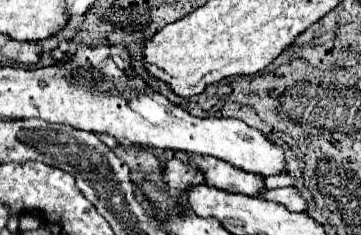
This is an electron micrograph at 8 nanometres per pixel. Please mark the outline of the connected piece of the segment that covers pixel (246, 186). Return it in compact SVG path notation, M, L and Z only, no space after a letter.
M192 155L190 165L196 165L196 169L204 175L204 183L228 191L228 193L242 193L242 195L260 195L264 191L264 181L260 175L252 175L248 171L240 171L220 159L204 157L204 155Z

